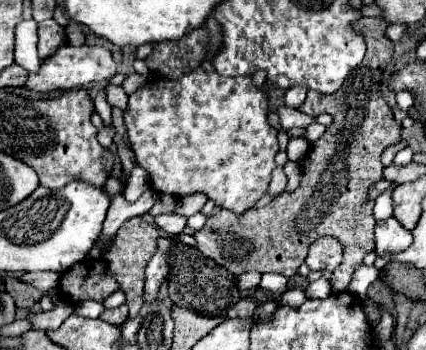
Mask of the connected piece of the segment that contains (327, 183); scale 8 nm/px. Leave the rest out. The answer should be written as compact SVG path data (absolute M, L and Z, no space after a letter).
M364 17L356 23L358 29L362 29L364 39L366 39L366 57L364 61L348 75L344 85L334 93L334 95L322 95L318 91L308 91L306 101L302 103L300 111L308 115L318 115L318 113L328 113L332 115L332 125L326 129L326 133L312 143L310 151L304 157L304 169L302 169L302 181L294 191L284 191L280 193L272 203L260 209L250 209L244 211L242 215L234 215L234 211L224 211L218 209L212 213L206 221L206 225L194 233L196 247L202 251L202 255L212 257L218 265L226 267L234 275L242 275L248 271L258 271L258 273L278 273L284 277L292 277L300 263L306 257L308 247L318 239L318 237L336 237L340 239L343 247L343 260L331 276L330 284L335 293L346 291L346 285L350 283L350 275L356 265L362 263L362 257L366 251L374 249L374 215L372 215L372 203L368 201L368 189L382 179L382 163L380 163L380 153L388 147L400 141L400 131L402 127L394 121L394 113L386 99L382 97L382 73L386 65L392 61L394 55L394 43L386 37L386 27L388 23L384 19L372 19Z

